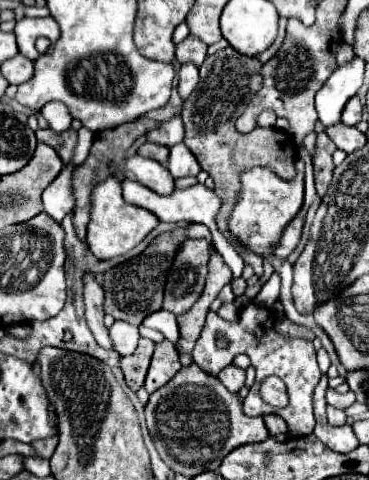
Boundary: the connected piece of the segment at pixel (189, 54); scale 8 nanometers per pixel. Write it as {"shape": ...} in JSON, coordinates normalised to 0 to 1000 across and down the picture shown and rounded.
{"shape":[[[504,77],[493,90],[477,94],[477,123],[493,135],[499,131],[526,131],[531,140],[542,140],[547,127],[558,123],[558,102],[564,102],[564,94],[553,94],[542,81]]]}

